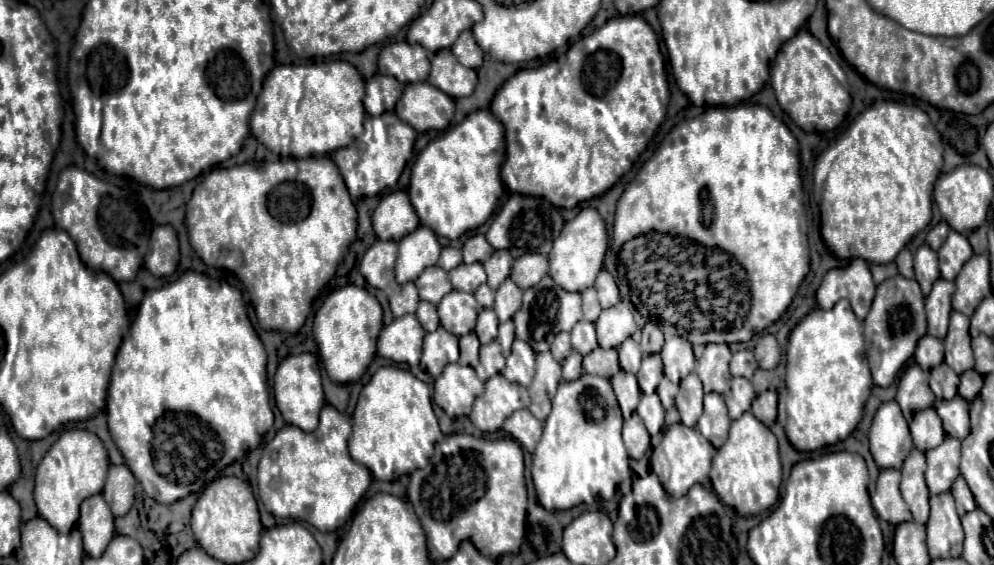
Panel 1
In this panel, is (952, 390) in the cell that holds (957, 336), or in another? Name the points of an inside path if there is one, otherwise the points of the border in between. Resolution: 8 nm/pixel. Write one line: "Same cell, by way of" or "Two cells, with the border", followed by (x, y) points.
Two cells, with the border (944, 361), (956, 374), (960, 375)

